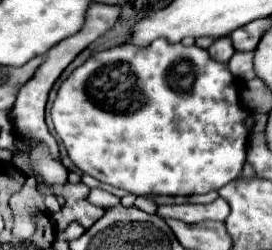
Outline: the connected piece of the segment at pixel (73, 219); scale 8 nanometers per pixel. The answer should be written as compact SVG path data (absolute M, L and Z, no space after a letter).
M66 183L66 185L52 185L50 193L58 193L66 199L58 213L52 213L52 221L58 231L64 231L70 223L80 223L84 229L92 227L96 219L104 215L102 207L96 207L88 201L90 189L80 183Z

